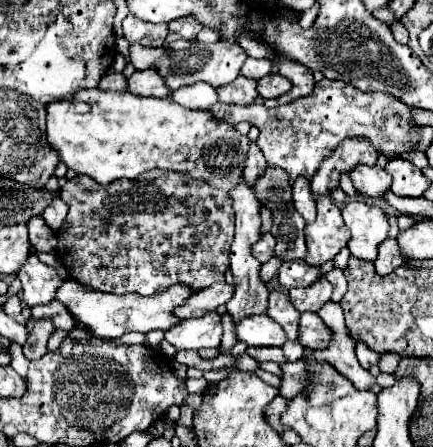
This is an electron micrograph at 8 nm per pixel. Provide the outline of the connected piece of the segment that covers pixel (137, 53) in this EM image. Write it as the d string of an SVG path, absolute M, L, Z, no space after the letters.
M129 44L129 58L137 70L153 68L153 64L163 56L167 56L163 48L145 48L141 44Z

